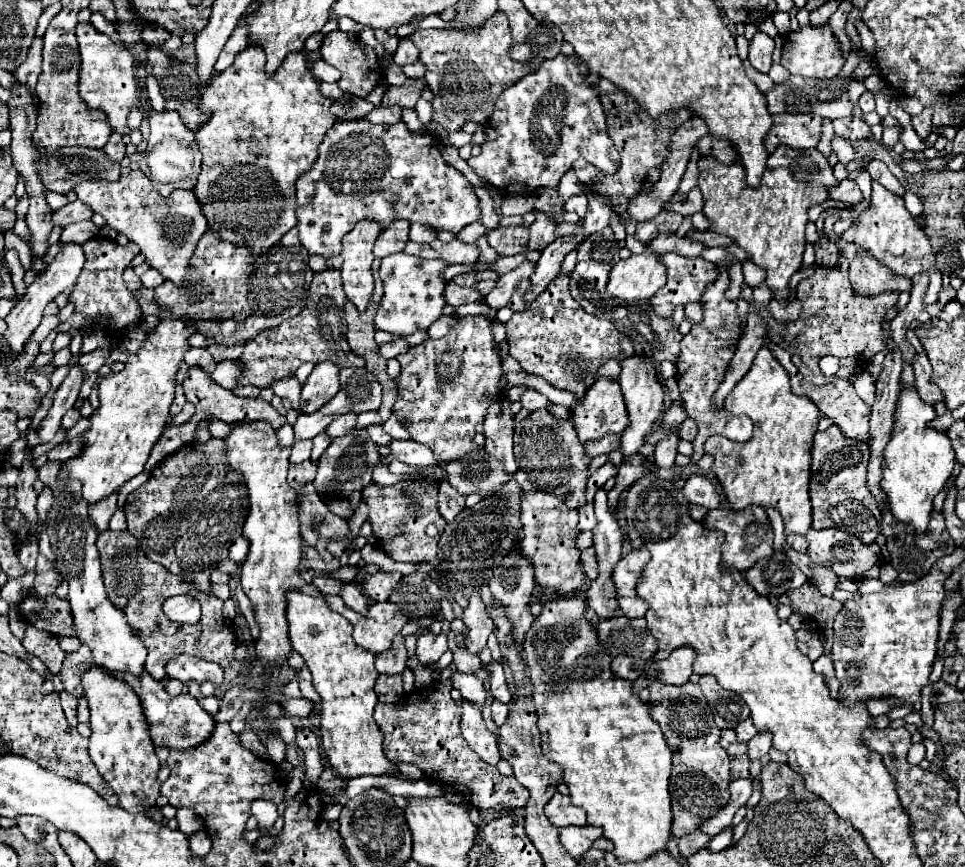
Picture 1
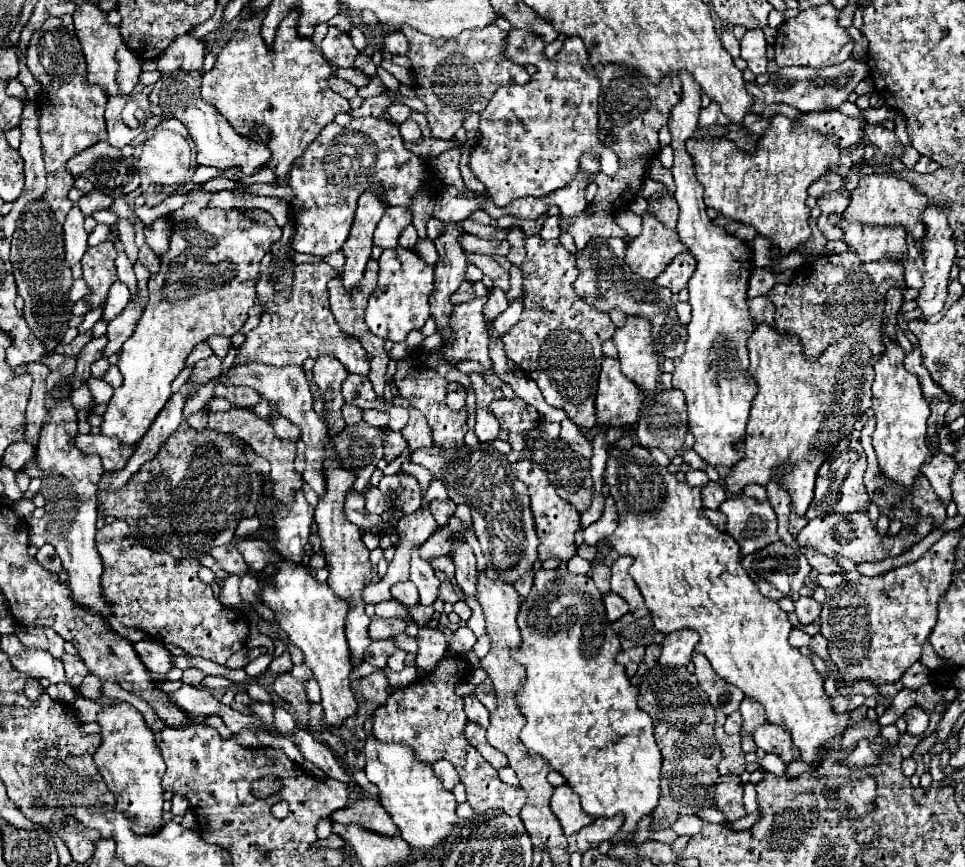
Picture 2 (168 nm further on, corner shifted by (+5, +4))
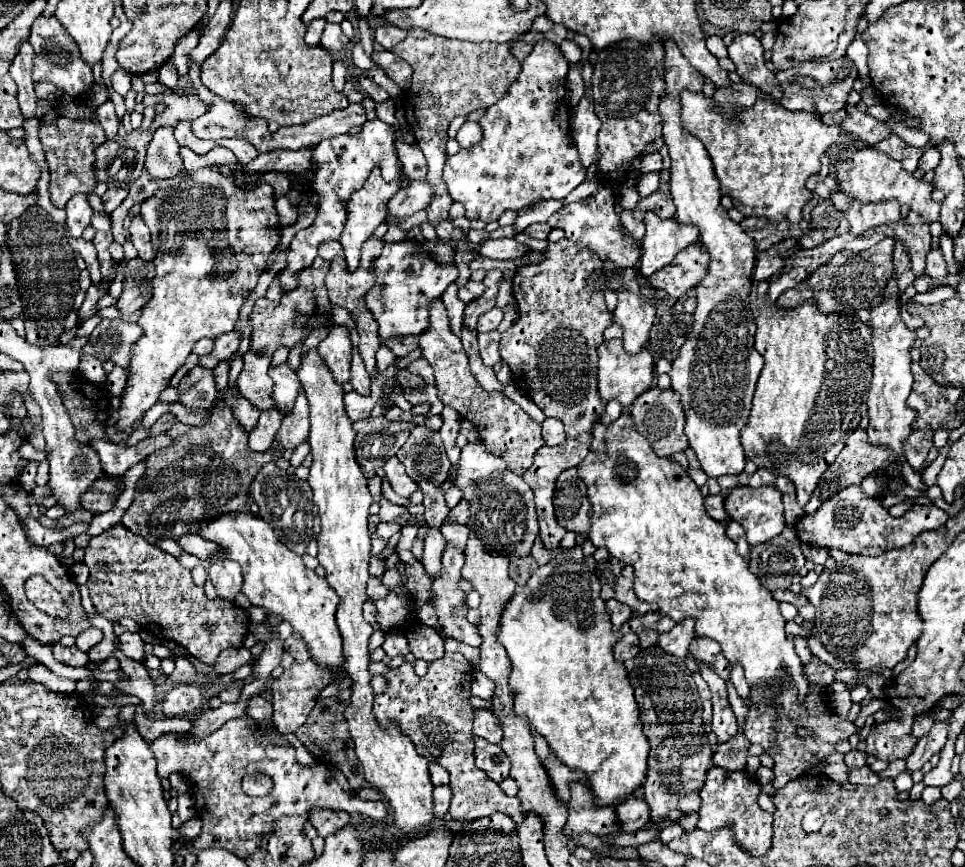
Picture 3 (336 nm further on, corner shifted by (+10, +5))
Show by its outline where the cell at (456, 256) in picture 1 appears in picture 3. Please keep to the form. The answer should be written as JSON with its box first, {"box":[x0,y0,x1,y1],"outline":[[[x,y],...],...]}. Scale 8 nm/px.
{"box":[481,238,527,260],"outline":[[[487,238],[481,242],[481,255],[495,260],[513,259],[513,255],[521,257],[525,252],[527,248],[523,244],[517,244],[513,238]]]}

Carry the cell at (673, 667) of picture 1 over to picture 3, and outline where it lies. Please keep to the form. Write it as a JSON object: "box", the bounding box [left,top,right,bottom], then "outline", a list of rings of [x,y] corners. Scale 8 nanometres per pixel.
{"box":[657,620,695,658],"outline":[[[685,620],[685,622],[681,622],[681,624],[675,624],[669,632],[665,632],[665,634],[661,634],[659,636],[659,642],[657,642],[657,646],[659,648],[663,648],[667,654],[671,654],[671,656],[679,656],[679,658],[685,658],[689,652],[687,652],[687,648],[689,648],[689,644],[691,644],[691,640],[695,638],[695,624],[693,624],[693,620]]]}

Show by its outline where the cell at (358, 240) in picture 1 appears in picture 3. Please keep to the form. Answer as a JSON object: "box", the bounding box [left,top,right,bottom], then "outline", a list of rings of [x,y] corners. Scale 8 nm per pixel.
{"box":[339,168,399,272],"outline":[[[377,168],[369,174],[367,182],[363,184],[361,190],[357,190],[351,198],[349,198],[349,220],[345,224],[345,230],[339,238],[339,242],[343,244],[345,250],[345,260],[347,260],[347,270],[355,272],[359,268],[359,254],[361,254],[361,246],[365,240],[369,240],[369,236],[373,234],[373,230],[385,222],[385,204],[389,202],[389,198],[399,190],[399,184],[393,182],[385,182],[381,178],[381,172],[377,172]]]}

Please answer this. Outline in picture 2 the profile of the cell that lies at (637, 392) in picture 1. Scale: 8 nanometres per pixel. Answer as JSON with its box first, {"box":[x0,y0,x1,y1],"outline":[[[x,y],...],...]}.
{"box":[614,317,658,395],"outline":[[[626,317],[626,323],[616,329],[614,343],[618,347],[618,359],[622,373],[644,389],[644,395],[654,395],[658,387],[658,351],[652,341],[652,325],[644,317]]]}

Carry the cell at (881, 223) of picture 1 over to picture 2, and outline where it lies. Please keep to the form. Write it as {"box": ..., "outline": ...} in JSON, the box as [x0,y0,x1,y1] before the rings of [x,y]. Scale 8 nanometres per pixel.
{"box":[842,173,928,243],"outline":[[[872,173],[860,175],[860,183],[852,191],[852,201],[842,217],[850,221],[876,223],[876,225],[902,225],[912,233],[914,243],[922,243],[926,235],[926,225],[922,223],[920,215],[926,207],[928,207],[926,197],[922,197],[918,189],[908,185],[906,179],[900,179],[894,173]]]}

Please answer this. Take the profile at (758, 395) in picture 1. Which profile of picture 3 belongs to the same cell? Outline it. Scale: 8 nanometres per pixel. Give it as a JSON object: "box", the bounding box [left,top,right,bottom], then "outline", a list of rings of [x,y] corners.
{"box":[741,294,873,506],"outline":[[[751,294],[749,306],[757,324],[755,350],[765,358],[765,366],[757,380],[749,420],[741,430],[741,444],[745,456],[753,460],[757,468],[767,468],[775,476],[789,478],[797,488],[799,506],[805,506],[823,472],[833,464],[849,434],[859,428],[859,420],[867,414],[865,396],[871,384],[873,332],[869,324],[861,324],[861,320],[841,314],[821,314],[813,302],[805,302],[793,310],[781,310],[765,298],[753,298]]]}

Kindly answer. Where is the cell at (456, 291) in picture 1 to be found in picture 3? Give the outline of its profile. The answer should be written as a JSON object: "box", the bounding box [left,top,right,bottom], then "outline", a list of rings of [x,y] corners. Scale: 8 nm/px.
{"box":[459,280,483,302],"outline":[[[469,280],[465,286],[461,286],[459,288],[459,300],[463,300],[463,302],[471,302],[471,300],[475,300],[475,298],[479,298],[481,294],[483,294],[483,282],[473,282],[473,280]]]}

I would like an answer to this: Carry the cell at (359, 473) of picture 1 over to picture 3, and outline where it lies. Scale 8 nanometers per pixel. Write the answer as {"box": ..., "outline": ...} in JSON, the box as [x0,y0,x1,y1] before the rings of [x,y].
{"box":[353,418,409,478],"outline":[[[365,418],[353,422],[355,436],[355,460],[367,478],[375,476],[375,470],[385,464],[387,458],[399,452],[409,438],[409,422],[391,422],[381,418]]]}

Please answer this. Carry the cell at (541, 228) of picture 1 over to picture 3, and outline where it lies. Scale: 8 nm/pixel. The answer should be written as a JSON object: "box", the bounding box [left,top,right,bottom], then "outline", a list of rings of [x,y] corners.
{"box":[499,238,613,550],"outline":[[[563,238],[561,242],[547,242],[547,248],[543,250],[543,254],[545,258],[541,262],[521,264],[517,268],[517,274],[513,278],[513,296],[519,308],[519,316],[513,322],[513,326],[501,334],[499,350],[501,350],[501,358],[511,368],[513,384],[521,392],[525,392],[545,412],[545,416],[559,418],[565,424],[567,442],[555,448],[541,448],[533,458],[533,466],[523,474],[523,480],[529,484],[529,488],[535,494],[537,518],[541,528],[539,536],[543,540],[543,546],[547,550],[557,550],[567,530],[557,524],[553,504],[551,504],[555,480],[561,470],[577,466],[587,456],[593,440],[593,434],[591,434],[593,424],[601,418],[601,412],[605,410],[605,404],[601,402],[597,392],[597,346],[603,342],[603,330],[611,326],[613,320],[609,320],[611,314],[605,308],[603,296],[597,296],[599,288],[589,288],[589,284],[585,284],[585,276],[601,268],[599,256],[591,254],[589,250],[573,246],[567,238]]]}

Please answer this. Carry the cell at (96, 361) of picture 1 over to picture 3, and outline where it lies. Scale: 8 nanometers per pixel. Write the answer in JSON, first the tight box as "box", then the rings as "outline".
{"box":[117,258,153,316],"outline":[[[135,258],[129,262],[125,280],[123,280],[123,294],[117,302],[119,314],[125,316],[135,316],[137,310],[141,310],[151,296],[151,280],[153,280],[153,264],[145,262],[141,258]]]}

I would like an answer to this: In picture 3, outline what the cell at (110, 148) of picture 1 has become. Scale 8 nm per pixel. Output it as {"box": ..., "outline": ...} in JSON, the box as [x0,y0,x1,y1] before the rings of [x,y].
{"box":[97,100,119,138],"outline":[[[107,100],[105,104],[101,104],[101,106],[97,108],[97,118],[99,118],[99,124],[101,124],[103,130],[105,130],[105,136],[107,136],[107,138],[117,138],[119,120],[117,120],[115,106],[113,106],[111,100]]]}

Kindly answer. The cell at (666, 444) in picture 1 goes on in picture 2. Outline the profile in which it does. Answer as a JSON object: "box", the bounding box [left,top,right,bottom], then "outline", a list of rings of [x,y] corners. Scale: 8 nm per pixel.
{"box":[636,389,688,459],"outline":[[[662,389],[654,397],[650,397],[650,401],[642,403],[640,419],[636,423],[636,437],[642,447],[658,447],[672,459],[676,457],[676,451],[682,447],[686,431],[688,431],[688,415],[686,415],[686,403],[682,391]]]}

